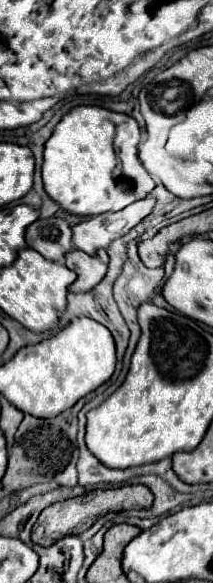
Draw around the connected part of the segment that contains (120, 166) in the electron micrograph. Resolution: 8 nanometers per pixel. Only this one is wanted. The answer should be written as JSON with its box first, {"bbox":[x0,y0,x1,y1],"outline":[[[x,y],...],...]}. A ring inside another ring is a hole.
{"bbox":[45,106,155,216],"outline":[[[99,106],[73,108],[61,118],[51,138],[45,142],[45,192],[63,210],[77,216],[115,212],[143,200],[155,188],[155,182],[137,158],[139,140],[141,130],[127,114],[111,112]]]}

